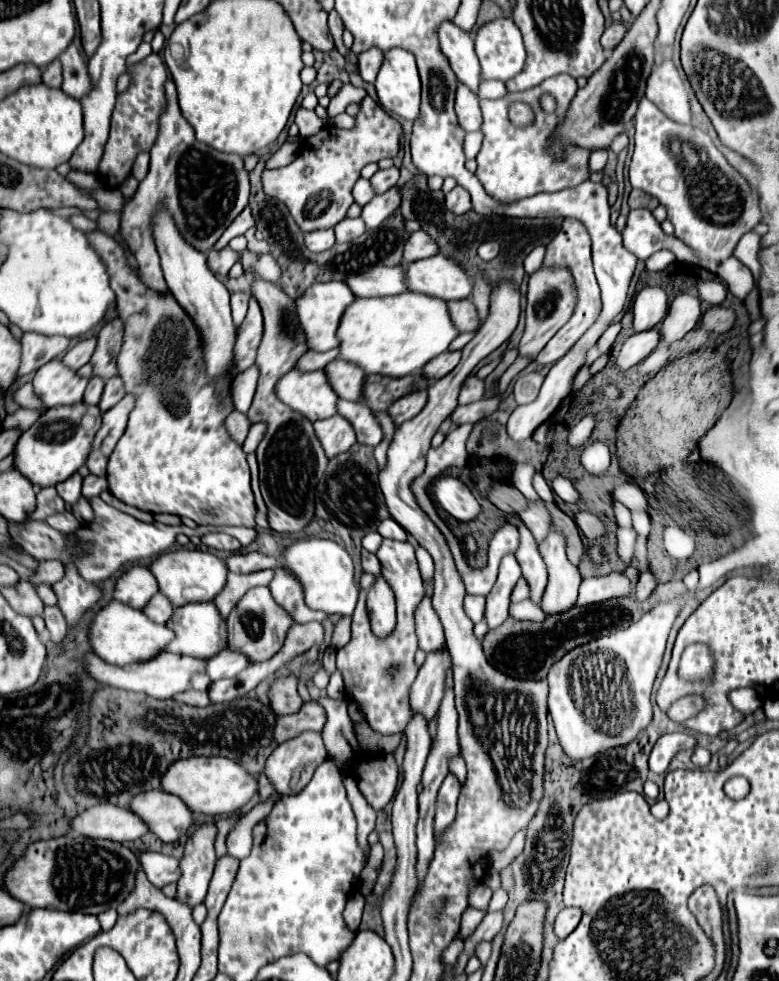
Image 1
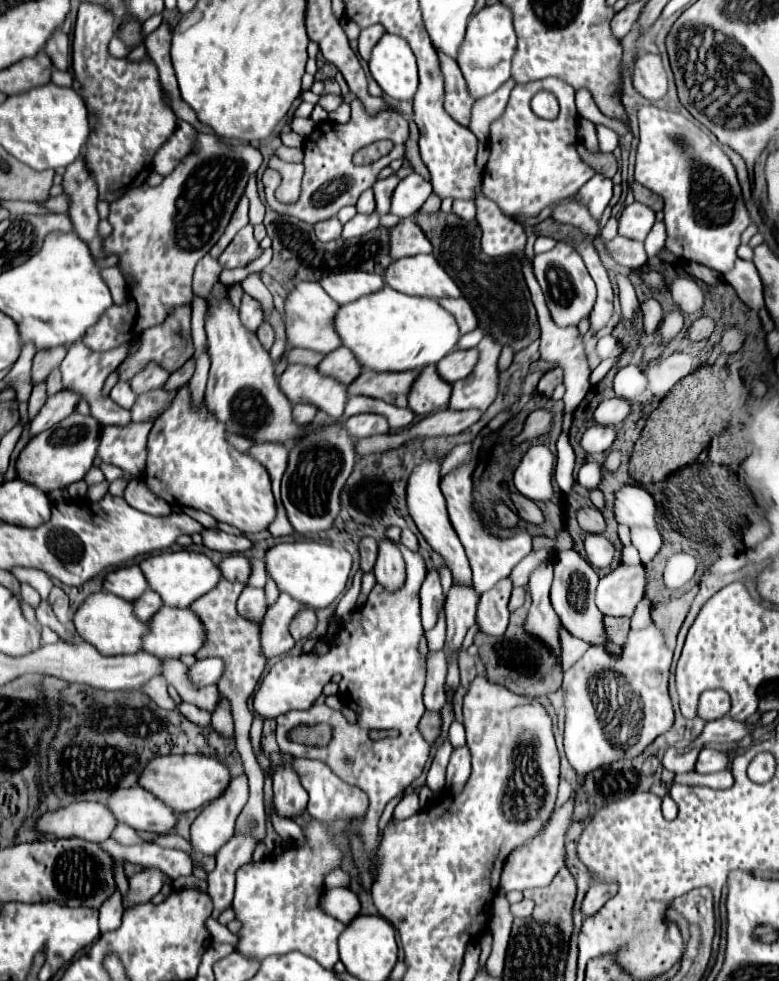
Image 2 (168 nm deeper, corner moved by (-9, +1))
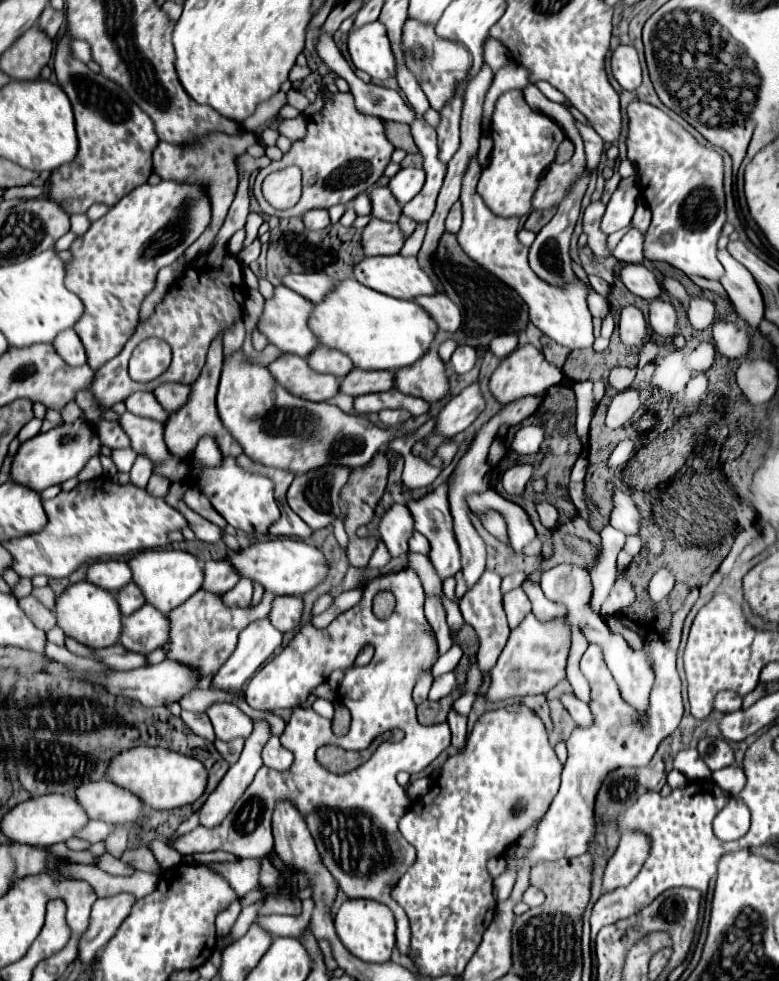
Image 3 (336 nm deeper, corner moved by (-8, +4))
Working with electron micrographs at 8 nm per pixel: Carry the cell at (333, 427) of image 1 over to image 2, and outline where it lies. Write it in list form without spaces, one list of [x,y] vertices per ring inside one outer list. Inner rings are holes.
[[[357,414],[357,416],[351,416],[343,426],[349,430],[349,434],[355,442],[361,438],[369,438],[373,434],[389,432],[387,418],[379,416],[379,414]]]

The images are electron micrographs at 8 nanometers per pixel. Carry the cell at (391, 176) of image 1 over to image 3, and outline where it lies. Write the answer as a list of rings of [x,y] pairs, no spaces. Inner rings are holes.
[[[386,185],[374,187],[370,193],[370,199],[372,199],[372,217],[390,221],[390,223],[396,223],[400,219],[402,207],[400,207],[400,203],[396,203],[394,195],[390,193],[390,189]]]

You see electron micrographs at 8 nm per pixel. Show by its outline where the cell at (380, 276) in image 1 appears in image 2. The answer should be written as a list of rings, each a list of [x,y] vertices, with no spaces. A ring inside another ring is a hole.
[[[341,272],[341,274],[329,274],[325,278],[319,278],[317,284],[337,302],[347,304],[353,302],[369,292],[377,292],[385,286],[381,274],[369,274],[369,272]]]

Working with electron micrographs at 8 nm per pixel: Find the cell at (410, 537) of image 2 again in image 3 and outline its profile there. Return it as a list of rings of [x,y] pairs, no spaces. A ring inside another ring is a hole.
[[[414,531],[412,537],[410,537],[410,551],[428,555],[428,551],[430,551],[430,543],[428,543],[428,539],[424,539],[424,535],[420,535],[420,533]]]

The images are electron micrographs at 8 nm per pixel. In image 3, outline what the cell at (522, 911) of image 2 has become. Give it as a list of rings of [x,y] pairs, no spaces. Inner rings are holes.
[[[528,887],[522,901],[528,905],[528,907],[538,907],[540,903],[544,903],[544,893],[536,887]]]

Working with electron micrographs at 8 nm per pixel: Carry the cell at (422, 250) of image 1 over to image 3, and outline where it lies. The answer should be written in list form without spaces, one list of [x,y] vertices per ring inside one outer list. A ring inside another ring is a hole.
[[[372,219],[362,231],[362,245],[368,257],[372,255],[396,255],[406,243],[406,235],[398,223]]]

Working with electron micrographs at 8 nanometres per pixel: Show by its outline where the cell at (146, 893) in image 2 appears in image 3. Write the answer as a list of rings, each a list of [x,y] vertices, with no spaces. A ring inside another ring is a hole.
[[[118,893],[108,899],[98,899],[92,907],[90,915],[90,927],[80,939],[78,947],[78,959],[88,965],[98,951],[112,939],[112,935],[118,931],[120,923],[130,915],[132,907],[136,903],[136,897],[132,893]]]

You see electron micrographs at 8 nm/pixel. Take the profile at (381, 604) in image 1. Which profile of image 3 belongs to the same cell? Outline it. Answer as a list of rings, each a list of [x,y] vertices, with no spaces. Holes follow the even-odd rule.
[[[392,505],[380,521],[380,541],[388,547],[392,559],[408,551],[408,537],[412,535],[412,515],[406,505]]]

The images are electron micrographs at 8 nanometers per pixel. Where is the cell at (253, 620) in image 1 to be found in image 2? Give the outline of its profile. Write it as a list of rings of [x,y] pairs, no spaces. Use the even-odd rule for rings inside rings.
[[[245,586],[239,600],[237,600],[237,612],[243,618],[249,620],[257,620],[261,622],[265,612],[267,612],[267,602],[265,602],[265,592],[261,588],[251,588]]]

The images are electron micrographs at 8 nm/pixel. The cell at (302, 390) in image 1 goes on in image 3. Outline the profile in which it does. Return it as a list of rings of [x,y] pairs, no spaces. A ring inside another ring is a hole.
[[[286,353],[270,363],[268,369],[286,391],[292,391],[292,395],[308,401],[326,401],[340,391],[340,381],[336,377],[312,371],[308,361],[298,355]]]

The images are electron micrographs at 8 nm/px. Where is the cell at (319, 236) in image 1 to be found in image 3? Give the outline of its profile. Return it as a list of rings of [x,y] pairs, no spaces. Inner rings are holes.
[[[326,209],[306,211],[302,219],[304,219],[306,229],[310,229],[310,231],[320,231],[320,229],[326,229],[330,225],[330,215],[328,215]]]

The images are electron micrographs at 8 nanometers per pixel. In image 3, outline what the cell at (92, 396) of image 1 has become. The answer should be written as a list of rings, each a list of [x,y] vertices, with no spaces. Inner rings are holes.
[[[136,391],[136,393],[128,395],[128,399],[124,399],[124,405],[130,413],[150,417],[150,419],[156,419],[156,421],[164,421],[166,415],[168,415],[150,391],[140,391],[140,393]]]

